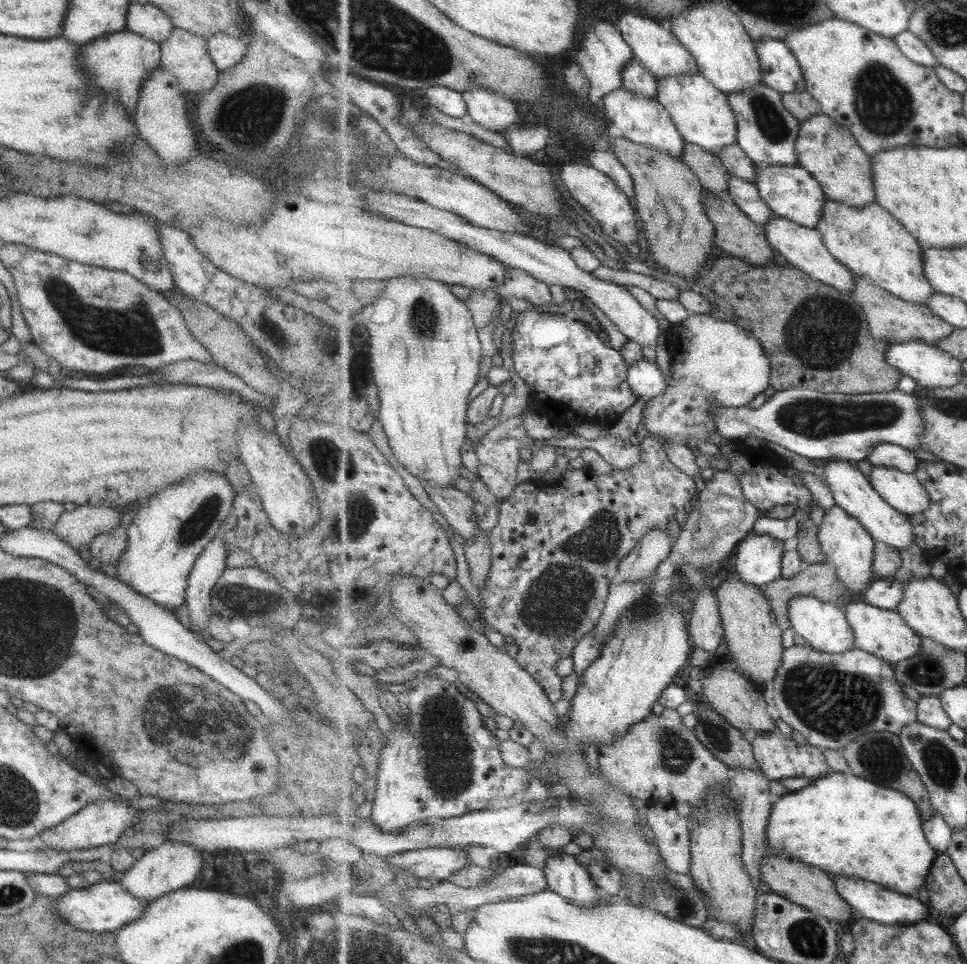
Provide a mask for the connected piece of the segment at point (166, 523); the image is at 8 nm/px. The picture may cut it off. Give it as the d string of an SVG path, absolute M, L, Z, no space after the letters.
M205 471L195 473L189 479L171 485L144 499L145 505L136 509L131 523L127 525L125 548L119 560L113 564L117 572L116 577L131 587L134 592L145 596L151 602L155 602L155 604L168 610L177 609L185 600L186 582L195 560L197 560L203 547L221 532L222 522L231 515L230 510L234 496L235 491L225 476Z

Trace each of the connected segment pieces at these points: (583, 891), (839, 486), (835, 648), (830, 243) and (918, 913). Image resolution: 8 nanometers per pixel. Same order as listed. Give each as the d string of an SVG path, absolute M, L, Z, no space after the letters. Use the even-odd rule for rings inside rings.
M559 852L556 856L551 855L545 861L543 870L553 892L557 892L574 904L585 906L586 908L595 908L602 904L601 888L593 880L591 873L588 871L588 866L579 864L575 855L566 855L562 852Z
M841 458L831 459L824 467L824 475L836 505L850 512L858 522L861 522L876 542L890 544L901 551L915 543L915 528L911 523L911 516L891 507L875 491L874 486L869 482L867 476L859 470L855 461L841 460Z
M797 596L790 602L790 627L805 638L815 650L837 654L856 647L854 629L846 615L846 609L839 603L827 603L815 596Z
M827 199L817 229L834 258L855 275L868 278L907 302L926 304L935 294L934 285L926 277L922 245L900 220L879 203L855 207Z
M831 876L835 884L839 884L838 893L851 905L855 910L856 917L868 918L885 925L891 924L911 924L920 920L927 920L929 910L917 898L917 896L897 894L891 890L885 890L879 884L873 884L869 880L861 880L861 878L845 878L845 876ZM911 896L911 898L909 898Z

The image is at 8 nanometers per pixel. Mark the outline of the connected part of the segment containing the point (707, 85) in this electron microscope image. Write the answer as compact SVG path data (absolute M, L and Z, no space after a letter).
M681 73L657 79L656 99L669 111L673 123L687 143L701 145L715 154L719 154L723 147L736 143L739 122L727 93L711 84L701 73Z

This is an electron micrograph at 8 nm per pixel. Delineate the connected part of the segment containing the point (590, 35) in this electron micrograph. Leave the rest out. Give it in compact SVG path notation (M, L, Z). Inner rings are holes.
M587 16L582 29L581 48L575 59L591 81L591 105L600 104L605 96L624 88L622 72L633 58L634 50L623 38L616 22L607 22L603 18L595 20L593 16Z

